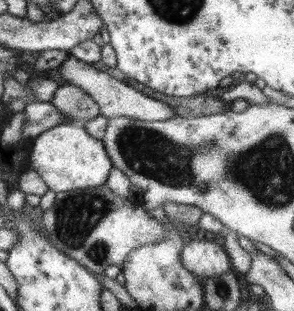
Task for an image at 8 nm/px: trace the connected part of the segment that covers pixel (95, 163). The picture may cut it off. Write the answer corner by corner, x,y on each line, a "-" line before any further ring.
70,123
55,125
38,134
30,150
29,162
31,168
54,192
100,187
107,183
110,170
114,167
103,141
90,136
83,126

